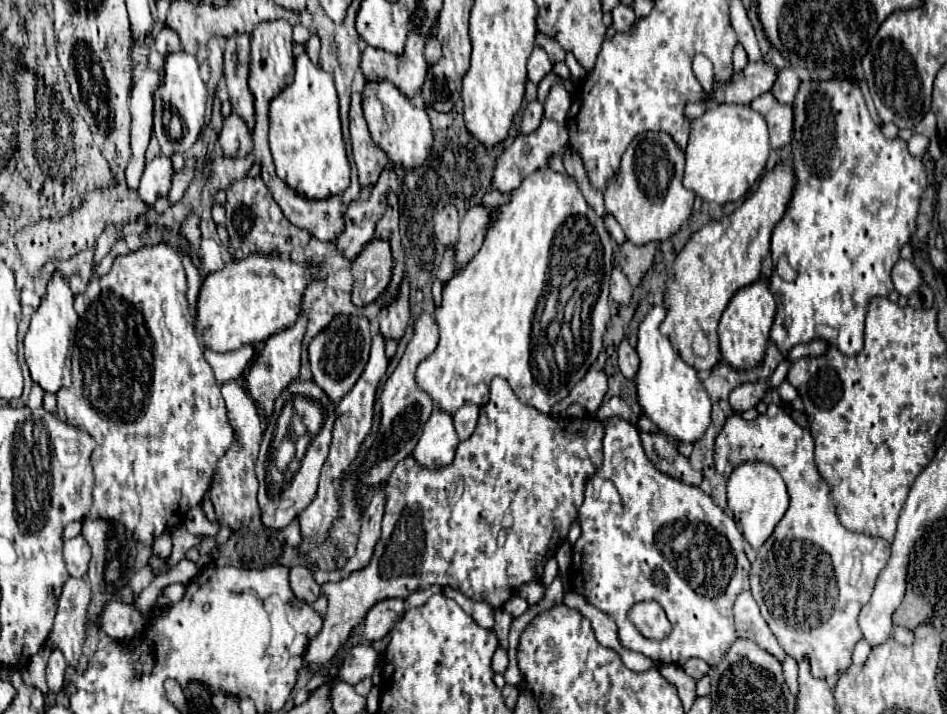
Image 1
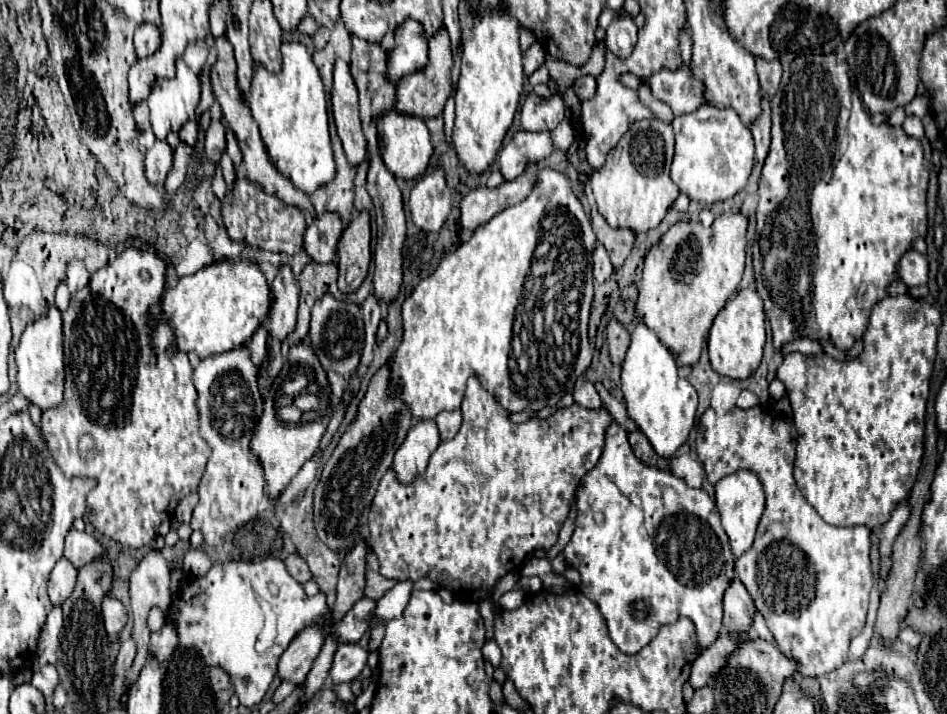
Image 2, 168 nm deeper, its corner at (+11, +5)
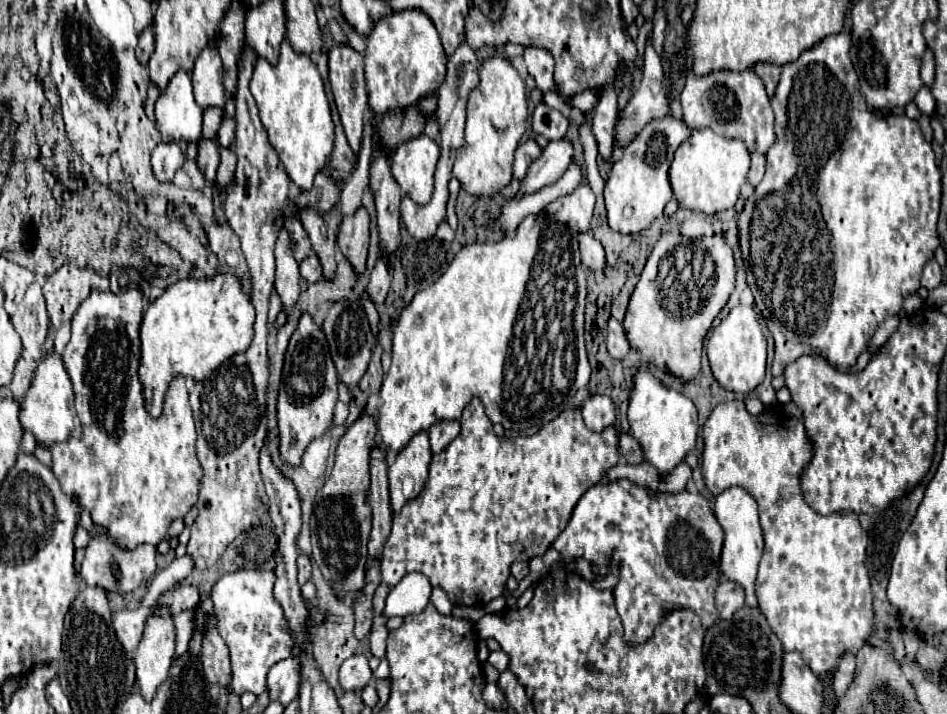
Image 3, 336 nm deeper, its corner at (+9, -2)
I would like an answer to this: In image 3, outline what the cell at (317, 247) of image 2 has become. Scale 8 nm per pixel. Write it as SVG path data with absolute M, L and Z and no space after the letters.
M310 255L308 259L304 259L300 263L300 275L308 281L308 283L316 283L316 281L322 281L322 267L320 267L320 261L316 255Z

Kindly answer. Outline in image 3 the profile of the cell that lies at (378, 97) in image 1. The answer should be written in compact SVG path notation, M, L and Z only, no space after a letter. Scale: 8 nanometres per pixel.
M426 135L398 145L396 153L390 157L396 183L416 205L426 205L432 197L438 159L440 147Z

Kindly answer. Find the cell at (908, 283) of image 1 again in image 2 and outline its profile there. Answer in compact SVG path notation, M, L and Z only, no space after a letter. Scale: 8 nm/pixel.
M908 250L898 262L898 278L906 286L922 286L928 282L928 262L924 254Z

